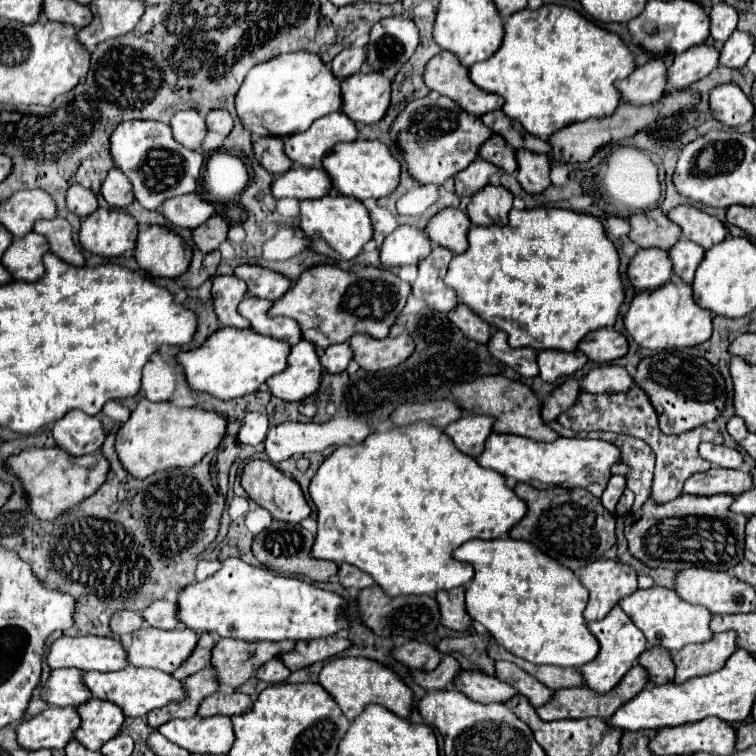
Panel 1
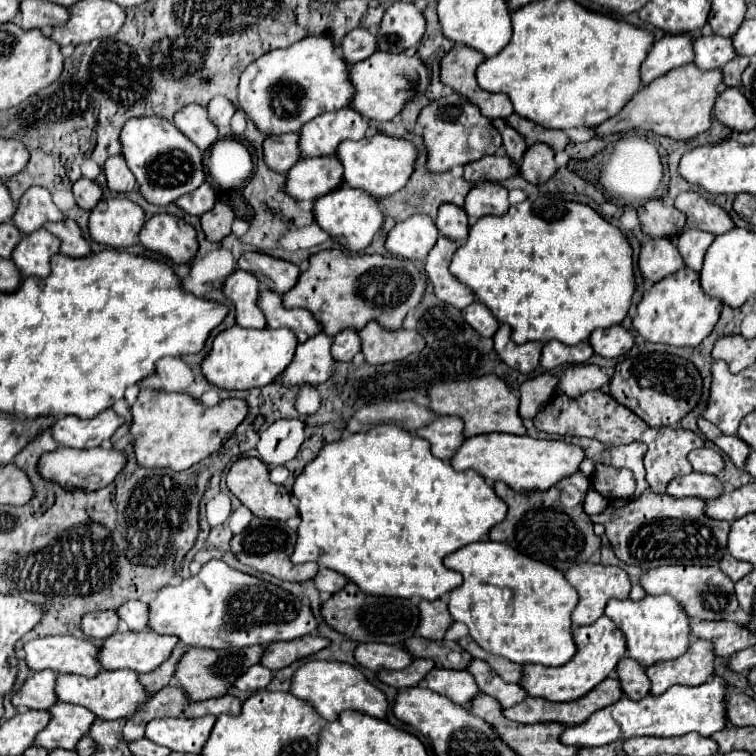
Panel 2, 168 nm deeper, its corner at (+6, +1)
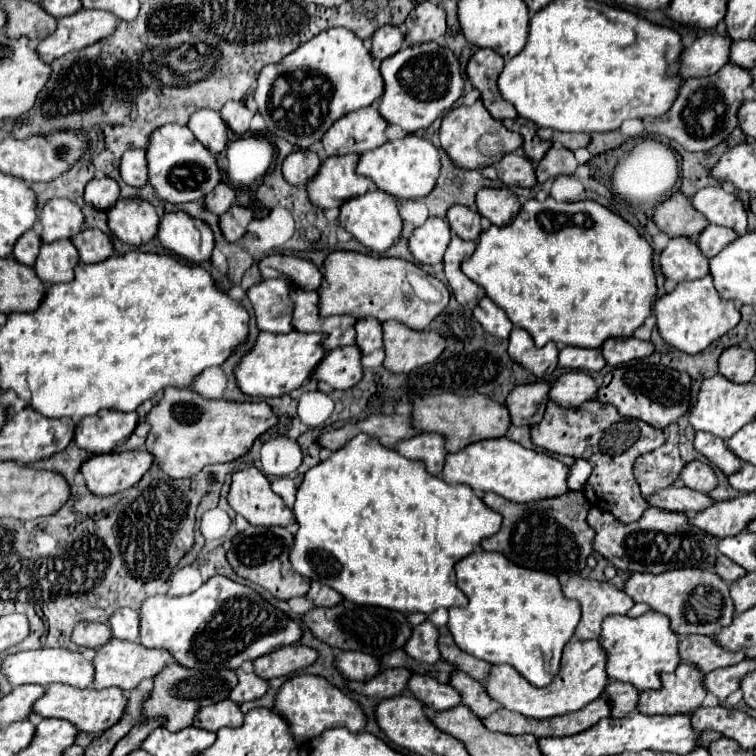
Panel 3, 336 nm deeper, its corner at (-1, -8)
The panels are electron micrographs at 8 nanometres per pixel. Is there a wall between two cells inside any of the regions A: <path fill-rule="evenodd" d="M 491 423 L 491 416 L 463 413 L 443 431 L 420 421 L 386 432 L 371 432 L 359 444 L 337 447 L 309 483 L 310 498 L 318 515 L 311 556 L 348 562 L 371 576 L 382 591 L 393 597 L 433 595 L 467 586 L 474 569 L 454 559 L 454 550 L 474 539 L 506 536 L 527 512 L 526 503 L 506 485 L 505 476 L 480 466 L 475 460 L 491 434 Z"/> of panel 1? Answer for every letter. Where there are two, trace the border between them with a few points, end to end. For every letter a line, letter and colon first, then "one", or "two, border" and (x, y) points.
A: two, border (443, 430), (463, 454), (467, 454), (474, 459)

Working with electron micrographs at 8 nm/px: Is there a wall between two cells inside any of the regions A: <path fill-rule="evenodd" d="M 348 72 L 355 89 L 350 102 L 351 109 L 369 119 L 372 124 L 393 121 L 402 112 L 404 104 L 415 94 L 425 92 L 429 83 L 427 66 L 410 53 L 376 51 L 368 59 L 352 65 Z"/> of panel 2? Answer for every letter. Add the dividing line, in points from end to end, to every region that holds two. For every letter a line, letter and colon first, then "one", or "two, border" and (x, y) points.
A: one

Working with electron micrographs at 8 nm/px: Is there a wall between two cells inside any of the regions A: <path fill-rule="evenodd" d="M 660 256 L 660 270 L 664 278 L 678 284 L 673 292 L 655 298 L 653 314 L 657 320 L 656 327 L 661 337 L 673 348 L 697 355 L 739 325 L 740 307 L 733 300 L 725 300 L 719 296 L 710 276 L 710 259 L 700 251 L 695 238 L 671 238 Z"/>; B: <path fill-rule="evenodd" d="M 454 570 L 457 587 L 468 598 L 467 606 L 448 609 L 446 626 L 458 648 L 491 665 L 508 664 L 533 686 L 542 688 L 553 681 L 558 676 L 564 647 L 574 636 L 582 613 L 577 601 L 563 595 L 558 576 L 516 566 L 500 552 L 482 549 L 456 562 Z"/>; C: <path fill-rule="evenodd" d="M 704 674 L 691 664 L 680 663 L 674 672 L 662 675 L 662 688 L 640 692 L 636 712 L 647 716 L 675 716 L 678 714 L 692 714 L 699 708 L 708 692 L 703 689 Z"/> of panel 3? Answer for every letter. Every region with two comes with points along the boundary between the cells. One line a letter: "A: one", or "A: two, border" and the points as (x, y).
A: two, border (709, 275), (693, 279), (678, 283)
B: one
C: one

